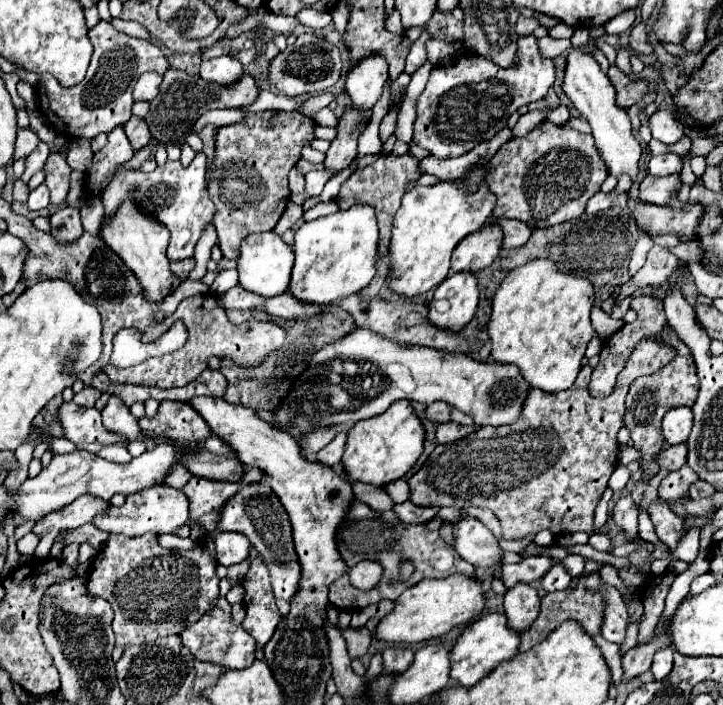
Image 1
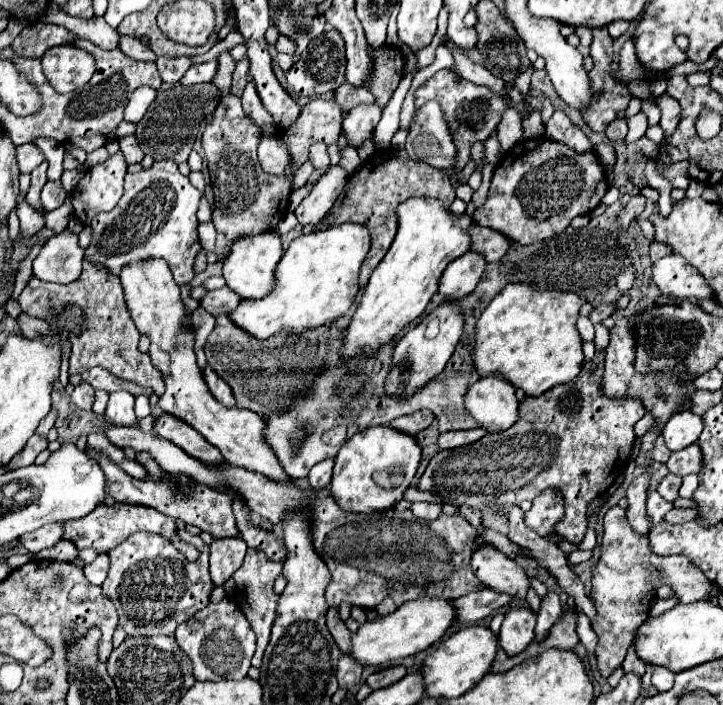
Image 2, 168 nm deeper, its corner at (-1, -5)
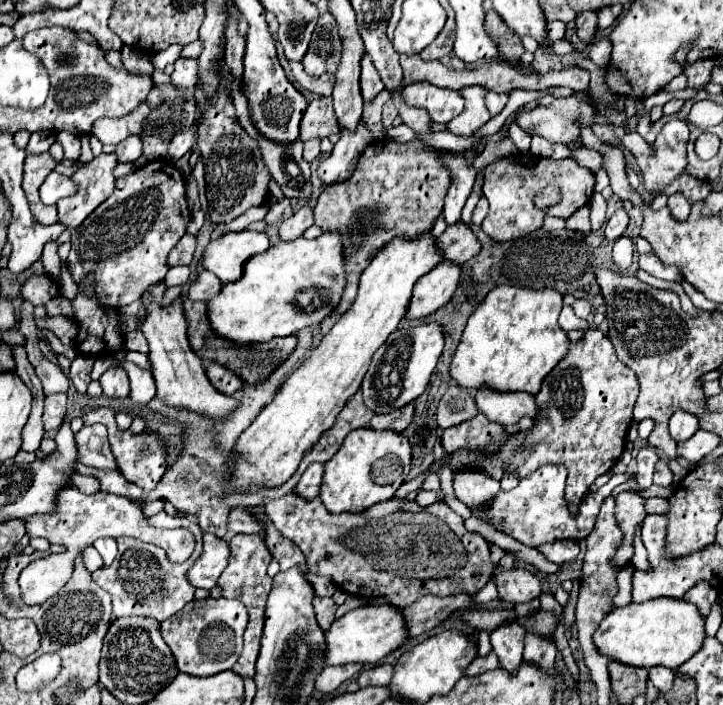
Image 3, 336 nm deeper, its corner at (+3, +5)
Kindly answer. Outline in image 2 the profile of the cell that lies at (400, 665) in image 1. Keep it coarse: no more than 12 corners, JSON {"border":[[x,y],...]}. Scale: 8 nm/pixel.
{"border":[[404,665],[372,673],[366,683],[382,689],[408,673]]}

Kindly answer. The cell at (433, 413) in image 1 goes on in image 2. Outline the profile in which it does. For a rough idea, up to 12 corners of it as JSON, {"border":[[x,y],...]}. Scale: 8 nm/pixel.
{"border":[[432,411],[398,417],[388,425],[416,435],[426,429],[436,417]]}

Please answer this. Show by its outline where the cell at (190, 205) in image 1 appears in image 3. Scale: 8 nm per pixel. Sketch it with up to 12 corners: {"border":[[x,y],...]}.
{"border":[[152,161],[72,231],[76,283],[138,301],[190,223],[184,175]]}

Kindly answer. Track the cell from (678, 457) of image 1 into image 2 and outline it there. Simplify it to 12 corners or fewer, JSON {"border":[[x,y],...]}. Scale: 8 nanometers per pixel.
{"border":[[696,443],[672,453],[668,471],[680,477],[698,473],[702,453]]}

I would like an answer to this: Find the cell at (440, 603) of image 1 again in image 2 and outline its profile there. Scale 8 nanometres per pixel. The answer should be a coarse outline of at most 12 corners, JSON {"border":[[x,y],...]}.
{"border":[[452,599],[408,601],[362,625],[362,665],[404,659],[452,627]]}

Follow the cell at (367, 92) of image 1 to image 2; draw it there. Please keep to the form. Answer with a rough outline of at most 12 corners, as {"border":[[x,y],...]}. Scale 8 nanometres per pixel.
{"border":[[378,103],[348,111],[342,131],[360,147],[380,121]]}

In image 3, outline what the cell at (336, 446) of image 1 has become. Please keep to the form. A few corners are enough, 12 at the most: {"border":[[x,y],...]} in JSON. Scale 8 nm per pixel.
{"border":[[312,463],[296,485],[296,495],[314,499],[324,465]]}

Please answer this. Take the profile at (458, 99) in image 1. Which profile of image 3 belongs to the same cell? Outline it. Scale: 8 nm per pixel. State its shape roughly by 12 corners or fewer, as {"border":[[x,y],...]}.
{"border":[[428,81],[404,87],[410,107],[444,125],[464,111],[460,91]]}

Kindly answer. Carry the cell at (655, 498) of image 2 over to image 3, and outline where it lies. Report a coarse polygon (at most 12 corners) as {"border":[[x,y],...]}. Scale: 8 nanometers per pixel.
{"border":[[642,447],[636,457],[636,481],[642,489],[652,485],[658,453]]}

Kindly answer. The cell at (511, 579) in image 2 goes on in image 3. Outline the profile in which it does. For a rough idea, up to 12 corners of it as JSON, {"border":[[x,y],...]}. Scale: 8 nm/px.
{"border":[[524,569],[494,577],[498,599],[528,603],[540,597],[540,581]]}

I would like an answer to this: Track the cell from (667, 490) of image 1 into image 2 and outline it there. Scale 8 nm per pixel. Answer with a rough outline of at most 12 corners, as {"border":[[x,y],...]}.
{"border":[[668,473],[660,485],[658,493],[666,501],[678,499],[678,489],[682,477]]}

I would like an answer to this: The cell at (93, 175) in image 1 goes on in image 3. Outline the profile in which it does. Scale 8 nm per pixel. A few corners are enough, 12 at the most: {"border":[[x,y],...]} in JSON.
{"border":[[102,153],[72,179],[74,197],[56,203],[76,229],[114,191],[116,155]]}

